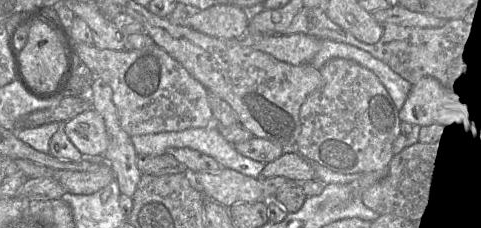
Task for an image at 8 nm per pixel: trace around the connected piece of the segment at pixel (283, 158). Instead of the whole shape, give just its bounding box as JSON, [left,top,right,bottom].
[259,151,316,182]

